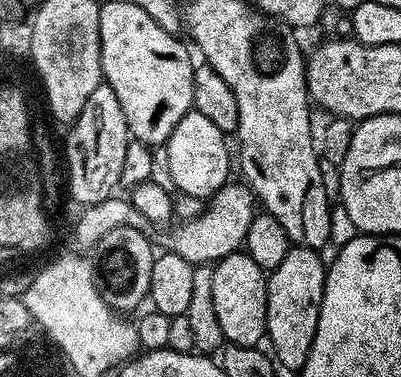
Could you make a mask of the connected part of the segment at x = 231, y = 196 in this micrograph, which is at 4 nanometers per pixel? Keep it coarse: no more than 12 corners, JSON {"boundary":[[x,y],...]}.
{"boundary":[[228,182],[203,213],[156,236],[189,264],[239,251],[256,214],[245,183]]}

